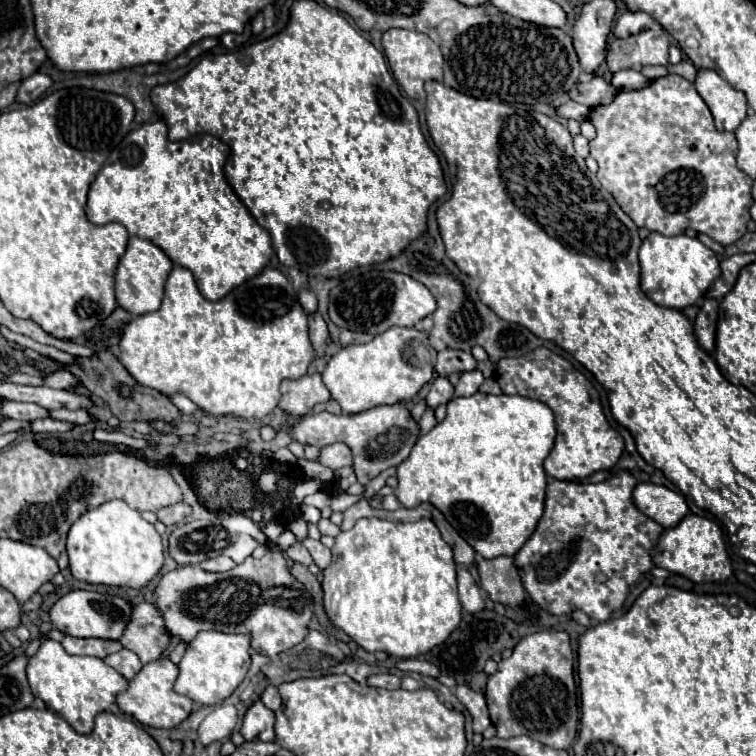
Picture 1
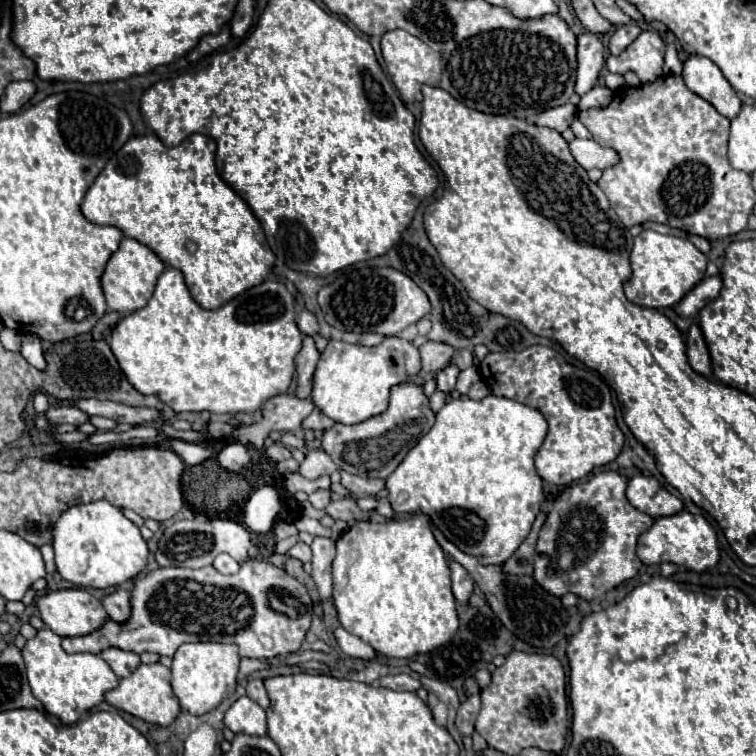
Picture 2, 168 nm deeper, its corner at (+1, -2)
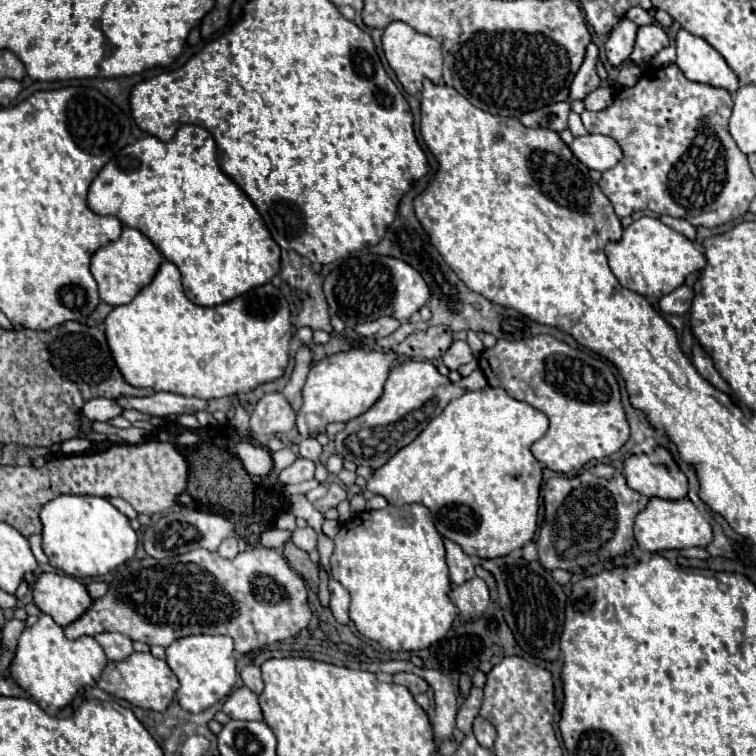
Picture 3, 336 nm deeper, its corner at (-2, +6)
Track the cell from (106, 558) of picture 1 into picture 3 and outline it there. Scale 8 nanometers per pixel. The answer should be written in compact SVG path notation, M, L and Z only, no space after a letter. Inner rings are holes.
M59 496L41 510L43 552L49 564L75 578L101 576L129 560L137 550L137 534L107 498L99 496Z

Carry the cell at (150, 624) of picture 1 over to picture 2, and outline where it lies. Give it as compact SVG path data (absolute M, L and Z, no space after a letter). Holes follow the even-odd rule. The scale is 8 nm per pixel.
M116 590L108 596L102 598L102 604L108 612L108 616L118 622L118 624L124 624L128 618L130 618L130 592L128 590Z

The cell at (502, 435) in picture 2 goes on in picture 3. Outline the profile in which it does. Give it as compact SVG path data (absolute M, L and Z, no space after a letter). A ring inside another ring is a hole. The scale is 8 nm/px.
M487 386L483 390L465 392L457 400L451 400L411 444L377 468L367 480L367 490L383 496L393 506L427 506L441 536L457 542L469 556L477 556L481 560L507 556L531 542L537 530L541 464L529 448L547 432L547 428L549 420L543 412L511 398L501 388Z

